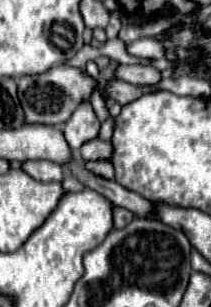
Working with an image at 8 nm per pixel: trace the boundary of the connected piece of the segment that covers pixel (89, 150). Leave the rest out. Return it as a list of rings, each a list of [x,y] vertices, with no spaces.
[[[102,139],[86,141],[78,151],[80,151],[80,157],[84,161],[88,161],[88,159],[110,159],[110,143],[102,141]]]

